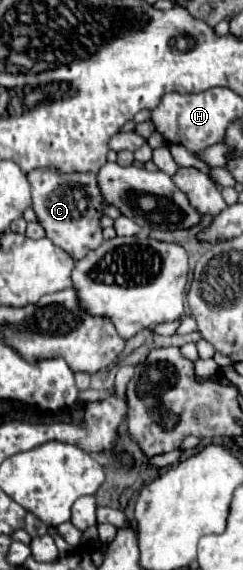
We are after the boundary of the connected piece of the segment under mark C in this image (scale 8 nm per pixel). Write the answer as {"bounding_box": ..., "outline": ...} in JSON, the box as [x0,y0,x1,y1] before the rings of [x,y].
{"bounding_box":[27,167,107,259],"outline":[[[39,167],[29,171],[27,179],[31,183],[31,207],[49,241],[67,251],[73,259],[85,257],[89,251],[97,249],[103,243],[101,217],[107,205],[105,197],[101,197],[95,173],[61,173],[53,167]]]}

